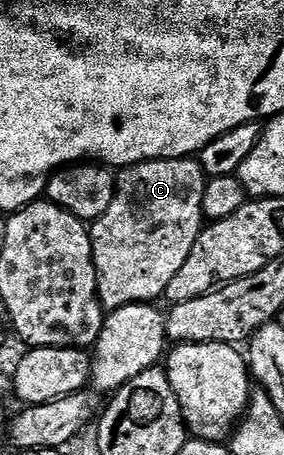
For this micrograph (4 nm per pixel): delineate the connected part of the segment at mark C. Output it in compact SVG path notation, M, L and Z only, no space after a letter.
M191 156L185 158L158 158L152 162L138 162L136 166L129 166L118 171L115 179L115 195L113 196L113 204L109 204L109 212L105 212L105 216L101 216L95 222L90 223L89 226L91 243L93 244L93 260L97 272L99 302L104 311L120 310L122 306L136 306L139 302L151 304L156 301L154 298L162 299L166 295L169 280L173 280L173 276L177 276L177 271L181 269L181 264L185 264L189 252L193 252L193 244L197 244L197 236L204 228L203 197L205 196L207 180L208 177L203 173L201 164Z

